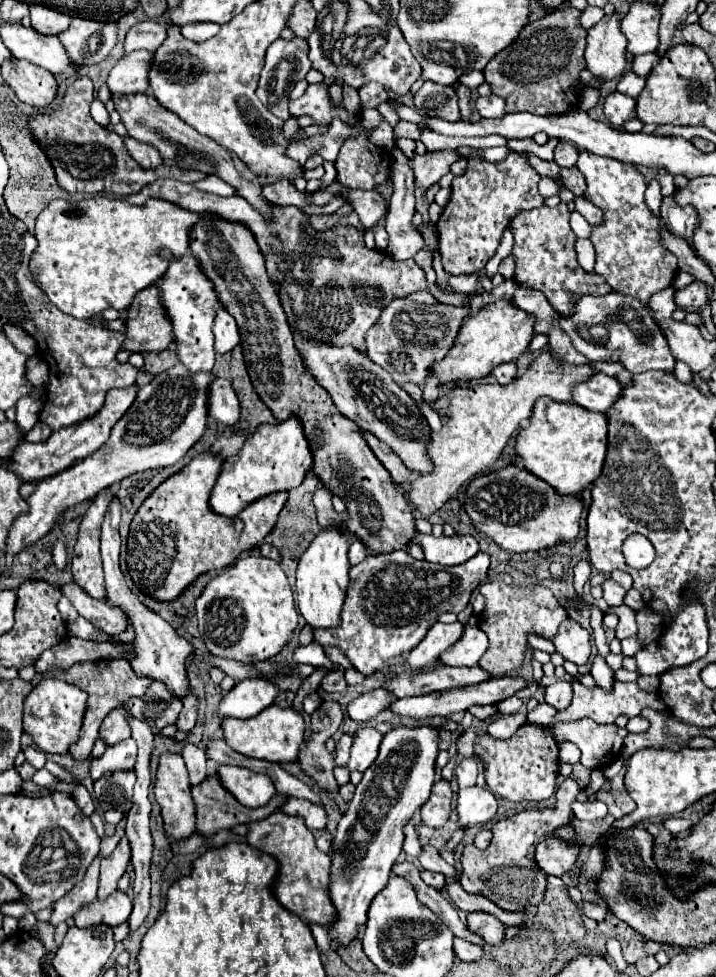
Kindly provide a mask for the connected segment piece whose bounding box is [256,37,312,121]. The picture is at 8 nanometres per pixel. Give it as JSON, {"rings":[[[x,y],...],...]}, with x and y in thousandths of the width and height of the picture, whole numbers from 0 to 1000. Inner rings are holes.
{"rings":[[[416,38],[411,42],[385,40],[372,52],[372,64],[369,64],[369,71],[366,71],[366,77],[363,77],[363,83],[360,83],[358,97],[385,120],[391,120],[394,124],[402,124],[405,122],[402,97],[411,91],[413,83],[427,79],[433,69],[436,69],[436,64],[430,60],[430,44],[425,40],[416,40]]]}

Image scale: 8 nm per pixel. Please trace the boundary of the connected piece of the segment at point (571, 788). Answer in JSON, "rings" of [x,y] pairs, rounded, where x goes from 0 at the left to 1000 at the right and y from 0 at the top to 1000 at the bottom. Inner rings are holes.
{"rings":[[[791,795],[777,810],[777,826],[774,828],[737,828],[726,830],[709,838],[696,840],[687,846],[687,863],[679,871],[668,871],[662,865],[651,865],[645,871],[645,892],[642,892],[642,906],[648,912],[662,916],[676,916],[687,924],[693,924],[704,932],[732,932],[737,926],[751,926],[763,912],[763,896],[760,892],[743,881],[740,871],[746,871],[746,863],[760,853],[768,853],[802,838],[796,828],[799,820],[810,806],[802,797]]]}

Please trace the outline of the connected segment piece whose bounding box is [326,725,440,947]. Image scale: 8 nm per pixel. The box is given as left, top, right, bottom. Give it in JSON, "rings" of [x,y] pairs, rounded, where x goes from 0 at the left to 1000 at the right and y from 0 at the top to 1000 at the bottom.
{"rings":[[[567,742],[553,744],[536,752],[528,777],[517,783],[517,787],[511,787],[506,799],[497,803],[489,830],[475,838],[464,859],[458,916],[472,941],[466,941],[466,945],[455,951],[469,969],[486,969],[497,961],[500,949],[511,945],[511,934],[520,920],[539,908],[547,894],[545,885],[553,883],[561,871],[561,844],[601,816],[609,793],[606,779],[612,773],[612,760],[615,748],[603,742],[589,742],[581,746]]]}

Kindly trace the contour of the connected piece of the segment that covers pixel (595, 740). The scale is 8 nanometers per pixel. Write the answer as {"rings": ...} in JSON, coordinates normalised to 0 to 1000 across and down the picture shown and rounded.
{"rings":[[[810,736],[807,740],[782,740],[774,744],[774,754],[779,760],[796,758],[810,769],[810,781],[821,787],[844,785],[846,779],[855,781],[863,777],[869,758],[877,752],[874,746],[866,746],[863,742],[835,742],[827,740],[827,736]]]}

